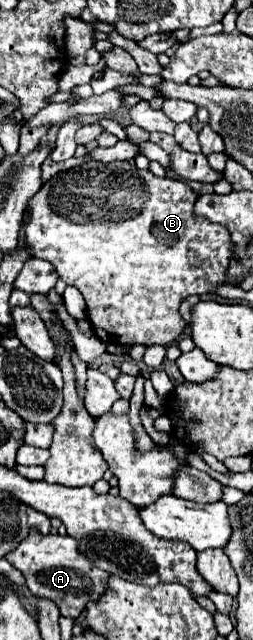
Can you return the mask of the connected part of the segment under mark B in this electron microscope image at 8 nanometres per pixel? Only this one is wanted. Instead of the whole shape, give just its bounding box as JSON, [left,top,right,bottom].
[22,161,232,347]

